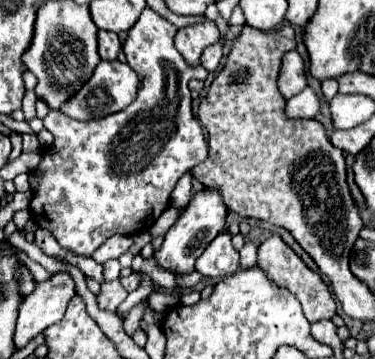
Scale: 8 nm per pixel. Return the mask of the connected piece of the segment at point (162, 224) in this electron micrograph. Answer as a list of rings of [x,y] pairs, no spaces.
[[[169,208],[153,226],[151,226],[151,236],[155,238],[155,236],[165,236],[165,232],[173,226],[173,222],[179,218],[179,212],[177,212],[177,208]]]

